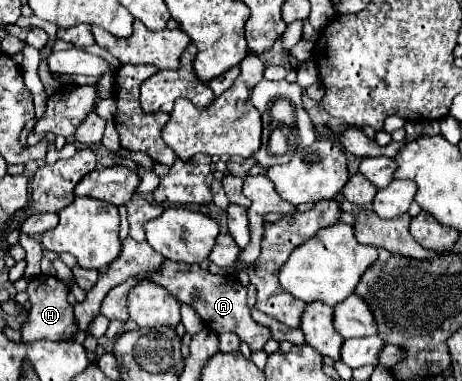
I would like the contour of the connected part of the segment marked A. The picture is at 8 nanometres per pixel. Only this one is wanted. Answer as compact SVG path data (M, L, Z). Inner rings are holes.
M168 261L156 271L154 275L146 277L148 281L154 281L156 285L162 285L170 295L174 295L180 303L192 305L194 311L204 319L206 325L210 325L216 333L234 333L240 337L240 341L248 343L252 351L262 351L264 343L270 339L270 329L256 323L250 317L250 309L246 305L246 287L238 283L234 277L224 275L212 275L208 269L202 269L200 265L188 265L188 263L176 263Z

